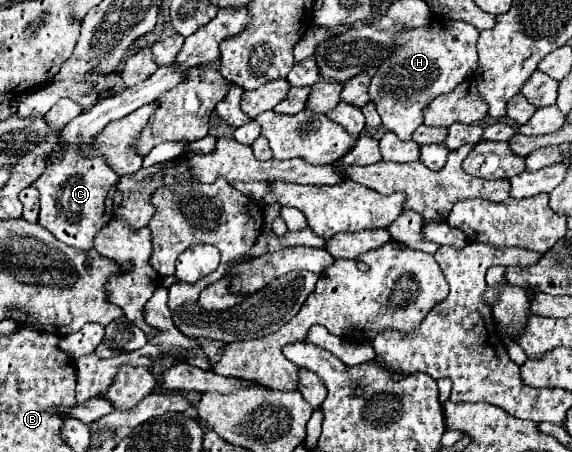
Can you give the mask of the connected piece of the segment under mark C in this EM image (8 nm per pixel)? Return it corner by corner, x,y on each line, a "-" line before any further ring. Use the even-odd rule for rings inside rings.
163,66
151,78
141,82
141,86
133,86
117,92
115,96
103,98
93,108
83,110
77,118
65,124
65,128
57,136
59,152
53,152
49,158
45,158
45,172
31,184
41,194
39,224
43,228
47,228
51,234
55,234
55,238
65,242
67,246
81,250
93,248
97,232
113,218
113,194
117,190
119,174
109,168
105,158
87,158
83,156
83,150
93,146
95,136
103,132
109,122
135,112
143,104
149,104
157,100
157,96
183,84
187,78
187,70
189,68
181,66

